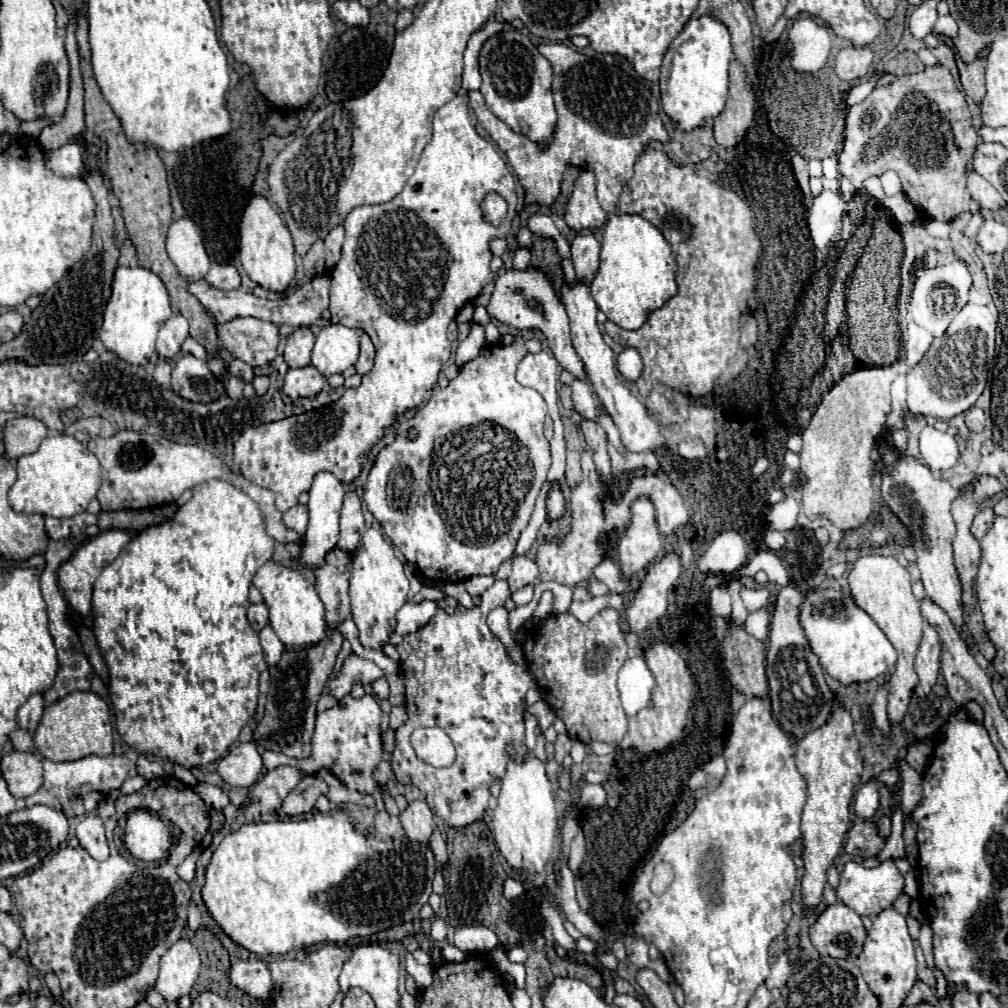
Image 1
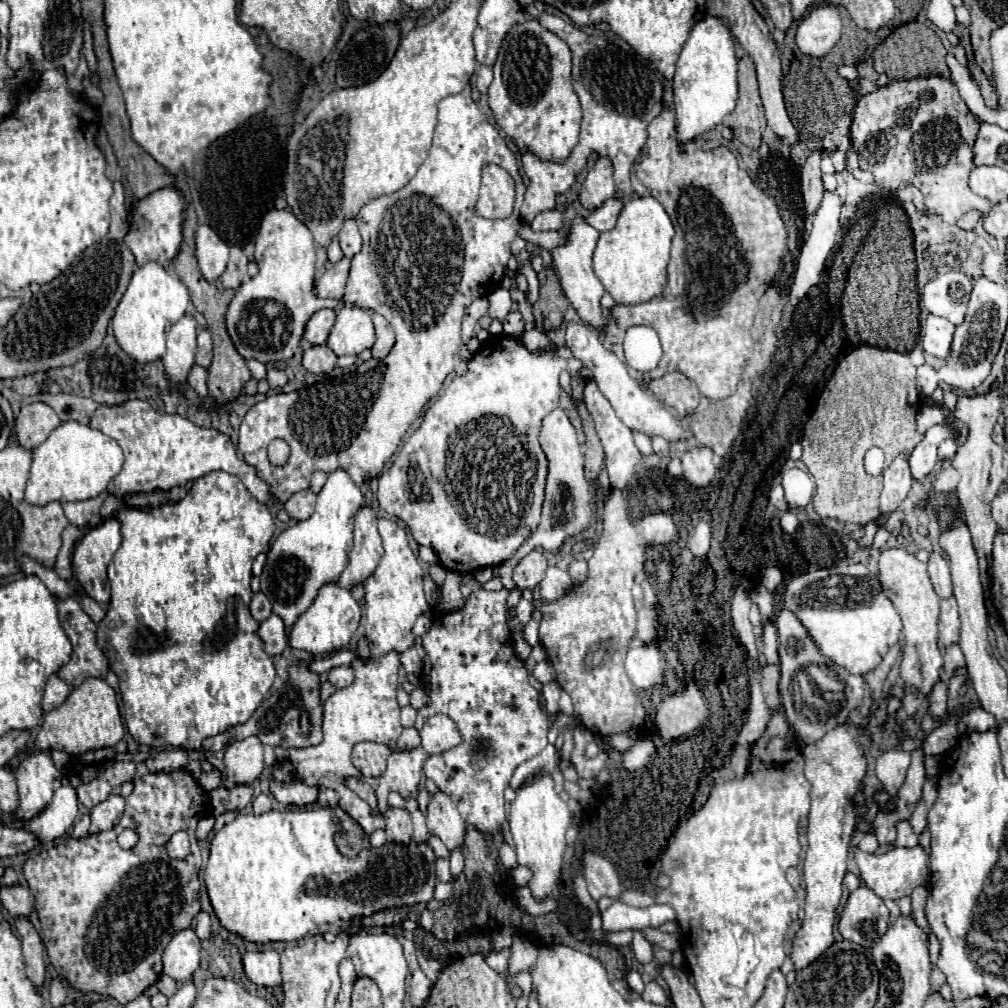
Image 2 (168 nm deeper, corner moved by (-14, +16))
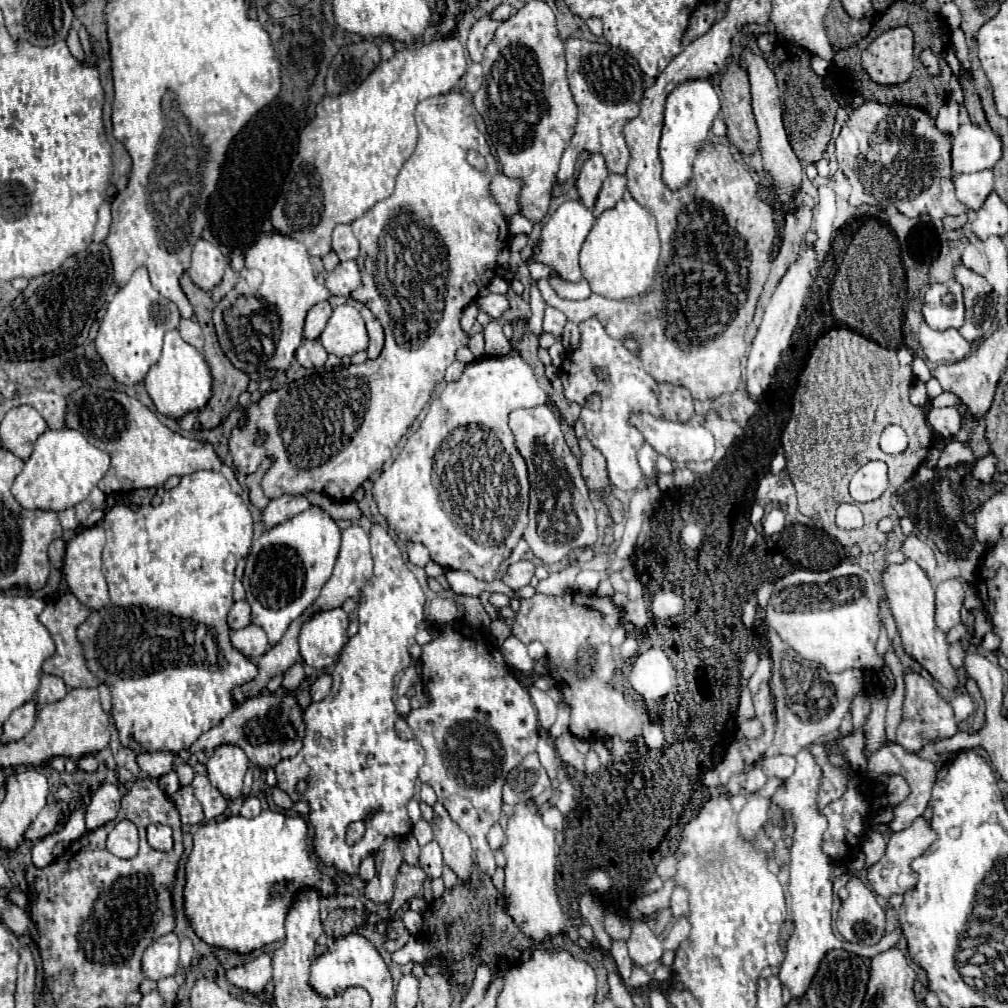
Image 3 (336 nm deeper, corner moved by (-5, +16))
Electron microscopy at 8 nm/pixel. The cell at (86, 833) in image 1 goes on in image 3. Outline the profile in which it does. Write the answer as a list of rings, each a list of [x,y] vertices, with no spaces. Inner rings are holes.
[[[103,782],[99,786],[99,790],[95,792],[91,804],[87,806],[87,814],[85,814],[87,830],[97,830],[97,828],[105,826],[107,822],[115,820],[119,806],[121,806],[121,794],[119,794],[117,786]]]

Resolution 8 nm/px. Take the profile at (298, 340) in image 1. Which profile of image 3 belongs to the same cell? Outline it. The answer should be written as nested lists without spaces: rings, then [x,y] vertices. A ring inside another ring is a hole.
[[[319,302],[315,304],[309,314],[307,314],[307,320],[305,320],[305,328],[303,328],[303,336],[309,338],[309,340],[315,340],[319,338],[319,334],[323,332],[327,320],[331,318],[331,306],[329,302]]]

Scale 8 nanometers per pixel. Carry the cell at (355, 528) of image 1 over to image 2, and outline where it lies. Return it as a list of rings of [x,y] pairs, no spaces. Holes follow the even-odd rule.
[[[360,508],[354,520],[354,548],[350,562],[342,572],[338,584],[350,590],[354,584],[364,584],[366,576],[374,572],[382,558],[382,540],[376,530],[376,512],[372,508]]]

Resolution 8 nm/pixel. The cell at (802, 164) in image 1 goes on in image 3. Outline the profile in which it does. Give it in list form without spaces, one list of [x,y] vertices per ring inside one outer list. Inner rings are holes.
[[[801,204],[793,210],[787,212],[787,224],[785,224],[785,230],[783,230],[783,242],[781,242],[781,250],[779,250],[779,256],[773,260],[771,264],[771,272],[769,272],[769,278],[765,282],[765,288],[763,288],[763,294],[759,298],[759,306],[757,306],[757,314],[755,314],[755,326],[751,326],[749,334],[755,332],[759,320],[761,320],[761,312],[763,308],[767,306],[775,286],[779,284],[779,280],[783,278],[783,274],[787,272],[789,264],[797,258],[797,254],[801,252],[801,240],[803,236],[807,234],[807,230],[811,228],[811,222],[813,222],[813,208]]]

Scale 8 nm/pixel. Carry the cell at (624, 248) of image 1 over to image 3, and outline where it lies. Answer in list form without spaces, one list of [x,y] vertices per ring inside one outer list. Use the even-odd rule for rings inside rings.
[[[623,198],[615,204],[615,208],[611,208],[609,212],[603,212],[593,222],[593,228],[591,228],[587,240],[581,248],[581,272],[595,294],[601,294],[601,296],[611,298],[611,300],[623,300],[623,298],[639,296],[639,294],[649,292],[649,288],[653,284],[659,252],[661,252],[661,246],[659,246],[655,216],[645,206],[641,206],[637,200]]]

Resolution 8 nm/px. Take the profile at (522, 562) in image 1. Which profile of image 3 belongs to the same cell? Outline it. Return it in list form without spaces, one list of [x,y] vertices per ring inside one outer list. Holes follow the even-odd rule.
[[[521,560],[521,562],[517,562],[517,564],[511,564],[509,570],[503,574],[501,580],[503,580],[509,588],[519,590],[519,588],[523,588],[523,586],[527,586],[527,584],[531,582],[533,574],[535,574],[535,564],[533,564],[531,560]]]

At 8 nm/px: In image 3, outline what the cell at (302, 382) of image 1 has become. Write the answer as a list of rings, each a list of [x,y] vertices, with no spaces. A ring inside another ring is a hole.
[[[303,340],[295,352],[295,358],[303,368],[321,368],[327,360],[327,352],[319,340]]]

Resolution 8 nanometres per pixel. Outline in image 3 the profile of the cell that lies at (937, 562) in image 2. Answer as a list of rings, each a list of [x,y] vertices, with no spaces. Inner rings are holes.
[[[907,536],[907,540],[903,542],[903,554],[911,560],[915,560],[925,572],[927,576],[933,580],[933,574],[935,574],[935,566],[937,566],[937,560],[935,560],[935,554],[933,554],[933,548],[919,540],[917,536]]]

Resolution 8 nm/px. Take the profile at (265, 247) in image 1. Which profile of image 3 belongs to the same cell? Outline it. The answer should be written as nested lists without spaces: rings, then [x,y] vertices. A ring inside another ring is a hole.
[[[277,230],[263,232],[255,240],[255,244],[245,252],[245,268],[239,272],[239,280],[233,292],[225,294],[221,302],[215,306],[213,324],[219,336],[219,344],[227,354],[227,358],[231,360],[231,364],[247,374],[255,374],[255,372],[263,374],[265,370],[271,370],[271,368],[283,370],[291,364],[295,350],[303,342],[303,322],[307,312],[315,304],[327,300],[329,296],[331,292],[323,284],[317,284],[307,248],[301,242]]]

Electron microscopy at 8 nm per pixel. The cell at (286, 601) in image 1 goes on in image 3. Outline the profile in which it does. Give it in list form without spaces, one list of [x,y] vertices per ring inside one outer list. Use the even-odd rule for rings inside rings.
[[[343,608],[315,612],[303,622],[299,632],[303,660],[317,670],[331,666],[347,642],[347,626],[349,616]]]

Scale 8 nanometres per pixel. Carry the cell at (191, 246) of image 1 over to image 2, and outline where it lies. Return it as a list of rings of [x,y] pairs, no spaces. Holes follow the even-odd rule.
[[[198,226],[196,230],[196,258],[202,276],[214,282],[222,276],[228,262],[228,246],[218,238],[210,226]]]

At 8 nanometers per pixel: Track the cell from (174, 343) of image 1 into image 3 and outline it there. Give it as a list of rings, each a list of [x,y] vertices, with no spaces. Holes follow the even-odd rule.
[[[169,330],[165,334],[165,344],[163,344],[163,354],[155,366],[145,376],[145,386],[147,392],[155,404],[155,408],[171,418],[179,418],[191,410],[201,410],[209,396],[211,396],[211,374],[209,366],[203,360],[203,354],[195,350],[191,344],[187,344],[179,330]]]

